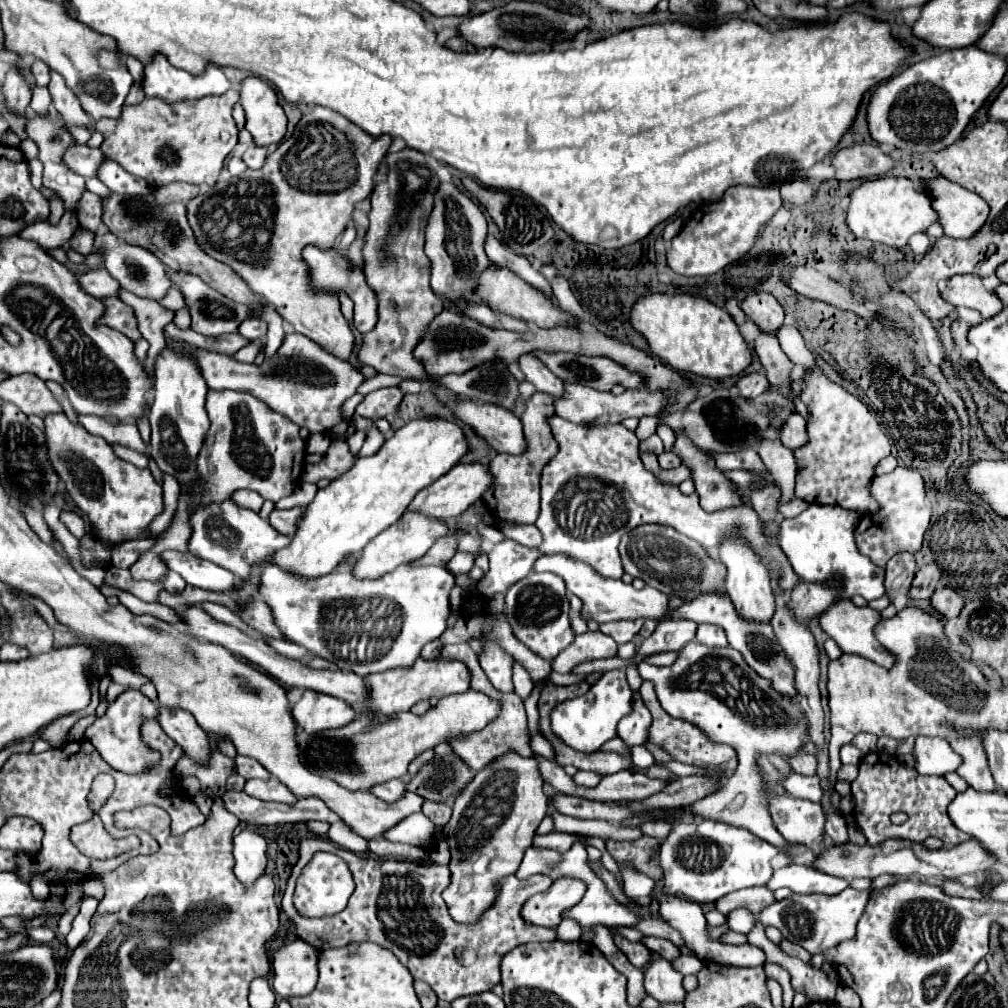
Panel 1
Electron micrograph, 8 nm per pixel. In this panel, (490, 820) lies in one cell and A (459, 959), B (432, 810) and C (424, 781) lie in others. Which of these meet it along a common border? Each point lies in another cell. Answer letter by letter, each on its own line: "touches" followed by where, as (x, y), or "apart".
A: touches (448, 907)
B: touches (448, 818)
C: touches (465, 786)

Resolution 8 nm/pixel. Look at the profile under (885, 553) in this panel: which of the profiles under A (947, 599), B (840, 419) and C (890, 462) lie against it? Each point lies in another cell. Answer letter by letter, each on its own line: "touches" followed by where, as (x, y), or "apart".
A: apart
B: touches (874, 498)
C: touches (886, 473)

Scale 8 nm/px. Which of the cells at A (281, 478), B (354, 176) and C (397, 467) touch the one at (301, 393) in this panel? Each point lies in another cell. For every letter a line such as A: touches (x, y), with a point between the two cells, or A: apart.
A: touches (260, 400)
B: touches (319, 344)
C: apart

